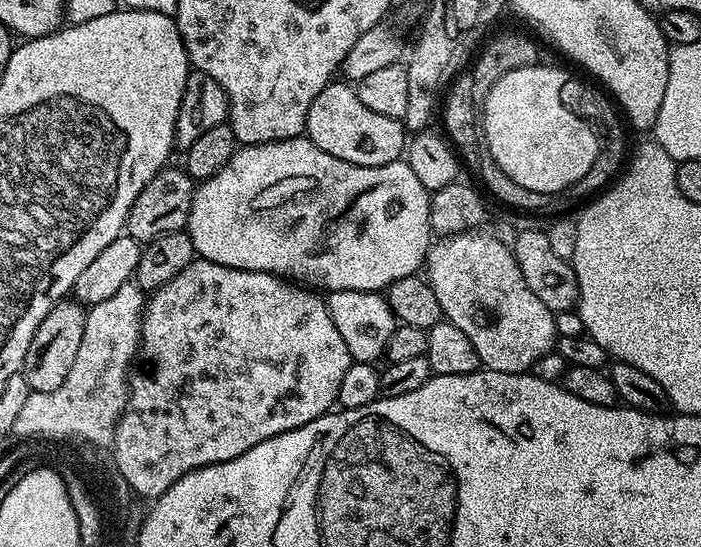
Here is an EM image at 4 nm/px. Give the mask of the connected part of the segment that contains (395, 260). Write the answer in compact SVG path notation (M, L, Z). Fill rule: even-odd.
M307 135L295 136L294 138L286 138L278 142L266 142L265 144L245 144L237 147L235 154L230 158L230 162L226 162L226 166L222 166L222 170L218 170L218 174L214 174L208 180L199 181L198 187L192 193L192 205L190 206L190 214L188 215L188 227L186 229L188 236L192 240L192 245L196 251L196 256L201 260L209 260L210 262L218 262L222 266L230 266L238 270L250 270L251 272L275 272L277 276L285 278L295 278L301 285L311 286L316 290L323 290L325 293L337 292L338 290L362 290L363 292L380 292L387 290L392 283L398 282L399 279L407 276L415 276L425 267L426 257L430 245L433 243L434 236L428 227L430 222L430 193L426 186L422 186L422 182L418 182L418 177L414 174L414 170L410 170L410 166L403 159L390 162L386 166L358 166L354 162L346 162L342 158L334 158L334 154L326 154L326 150L318 150L318 146L314 146L314 142L308 139Z

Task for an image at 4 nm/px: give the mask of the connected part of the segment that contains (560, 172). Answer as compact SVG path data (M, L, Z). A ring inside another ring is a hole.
M541 62L522 70L510 70L510 74L502 74L502 78L487 85L488 93L482 96L482 140L488 143L485 144L486 151L507 176L518 182L518 186L526 186L526 190L538 190L547 196L554 192L568 192L572 184L578 182L578 178L583 178L586 170L594 166L594 158L598 158L602 143L597 129L583 115L575 116L564 105L560 95L564 92L567 80L568 76L562 69L551 68L547 62Z

